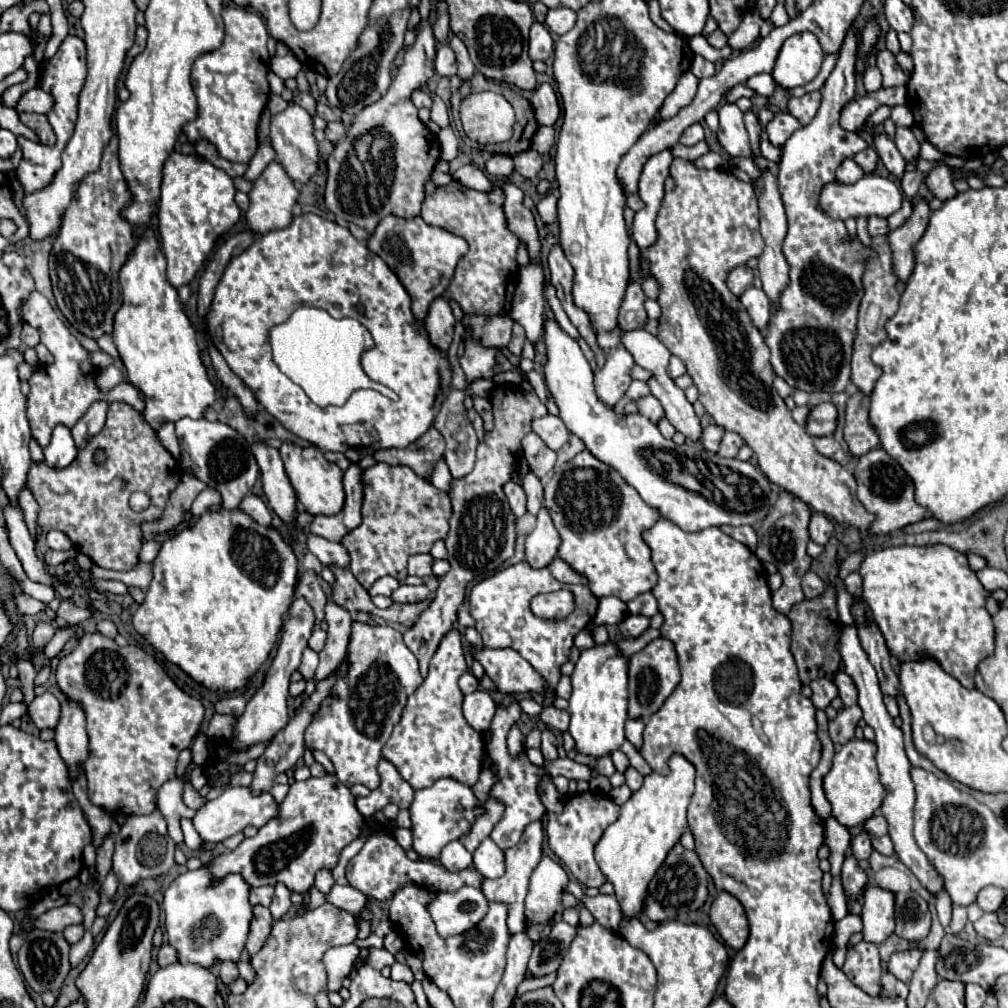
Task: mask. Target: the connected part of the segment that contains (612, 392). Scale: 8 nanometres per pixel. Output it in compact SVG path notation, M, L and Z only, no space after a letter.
M617 347L607 355L607 363L603 369L595 373L595 393L599 401L603 401L607 407L615 407L617 401L625 395L629 383L631 383L631 367L635 365L633 357L625 347Z

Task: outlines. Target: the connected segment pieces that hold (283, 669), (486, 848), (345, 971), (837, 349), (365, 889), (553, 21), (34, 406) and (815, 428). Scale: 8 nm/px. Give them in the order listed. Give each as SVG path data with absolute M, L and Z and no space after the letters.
M308 603L291 604L287 615L285 615L285 625L281 629L281 641L279 641L279 649L277 655L267 671L265 683L263 687L249 699L245 713L237 719L235 723L235 731L233 731L233 749L235 751L247 751L257 743L265 743L269 741L277 731L281 731L285 727L285 723L289 721L289 713L287 713L287 695L289 695L289 677L293 671L297 671L299 663L301 663L301 655L303 649L307 647L307 639L311 637L315 624L315 615Z
M487 837L473 853L473 865L475 869L487 877L487 879L497 879L505 873L505 861L503 861L503 851Z
M343 945L343 947L333 947L325 953L325 971L327 971L327 992L338 992L342 988L343 979L351 973L353 961L359 955L359 945Z
M851 27L841 45L839 61L821 89L823 101L815 119L787 139L777 173L789 223L783 243L789 263L789 285L771 313L765 343L771 351L769 363L773 373L785 379L791 389L807 393L841 393L851 381L857 311L863 297L861 277L865 261L875 257L873 247L863 245L857 237L849 237L841 219L833 219L819 209L821 189L835 179L835 169L841 161L869 147L861 135L849 133L839 125L841 109L855 95L855 51L855 29Z
M365 821L361 825L361 835L367 837L367 841L361 847L361 851L347 863L347 881L349 881L349 885L353 885L355 889L359 889L361 893L365 893L371 899L377 899L377 901L391 899L395 895L395 891L399 891L407 883L415 883L429 891L449 891L449 893L461 889L463 885L481 889L483 877L477 871L463 869L463 871L453 873L453 871L445 871L445 867L441 867L435 861L423 861L423 859L409 861L405 851L395 841L391 829L385 825Z
M559 7L559 9L551 9L547 13L547 27L557 33L557 35L563 35L567 33L573 25L575 25L575 19L577 19L577 13L571 11L571 9L565 9L565 7Z
M39 291L31 293L29 301L23 305L23 319L25 319L25 323L29 323L31 327L37 327L41 331L41 343L53 355L53 363L45 365L45 367L37 367L33 377L29 379L31 393L27 397L27 419L29 419L33 437L41 447L49 445L51 433L59 423L65 427L73 427L95 401L105 401L105 403L123 401L123 403L135 407L137 411L145 409L143 395L131 383L119 383L117 387L113 387L107 393L103 393L97 387L97 383L95 383L97 369L91 363L91 353L77 341L77 337L73 337L69 333L69 329L59 319L59 315L55 313L55 309L51 307L51 303L47 301L45 295L41 295Z
M819 403L807 417L807 433L813 437L833 435L837 427L837 409L833 403Z

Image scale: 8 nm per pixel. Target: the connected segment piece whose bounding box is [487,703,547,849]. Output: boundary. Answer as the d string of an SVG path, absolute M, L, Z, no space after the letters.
M513 703L513 705L505 707L505 709L499 709L495 713L495 719L493 719L491 729L489 729L491 731L491 741L487 743L487 753L493 759L491 767L493 767L495 775L499 777L499 781L491 787L491 797L495 797L499 803L505 805L505 813L499 819L499 823L495 825L495 829L491 831L489 837L501 849L509 849L509 847L517 845L519 839L521 839L523 829L531 821L541 819L543 813L545 813L545 805L541 803L541 797L539 797L539 781L541 781L541 777L547 777L547 771L543 767L531 765L525 751L521 751L517 757L511 757L509 755L509 749L507 749L507 733L511 729L511 725L519 719L519 715L521 715L519 703Z

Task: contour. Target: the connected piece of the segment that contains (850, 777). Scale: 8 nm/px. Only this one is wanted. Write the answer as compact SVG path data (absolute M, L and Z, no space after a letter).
M851 739L835 753L833 767L825 775L823 789L831 803L833 817L845 827L863 825L865 819L873 817L873 813L881 807L885 799L885 789L881 787L881 781L877 775L877 763L873 763L873 751L877 751L877 747L873 747L873 741Z

